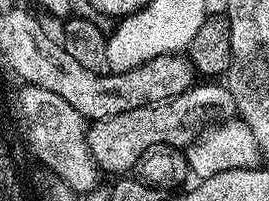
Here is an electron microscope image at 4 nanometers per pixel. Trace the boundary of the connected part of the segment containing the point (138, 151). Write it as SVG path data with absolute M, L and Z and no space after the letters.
M219 82L194 83L181 96L151 108L140 108L113 116L110 120L98 120L88 129L89 154L102 173L129 174L140 164L141 159L153 148L188 149L206 131L209 116L217 112L219 121L228 121L237 111L237 101L228 87Z

